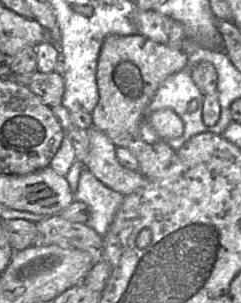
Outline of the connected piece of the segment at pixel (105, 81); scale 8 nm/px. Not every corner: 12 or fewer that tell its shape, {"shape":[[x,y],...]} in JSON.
{"shape":[[141,34],[108,35],[92,124],[138,160],[147,182],[175,151],[146,142],[144,112],[187,64]]}

